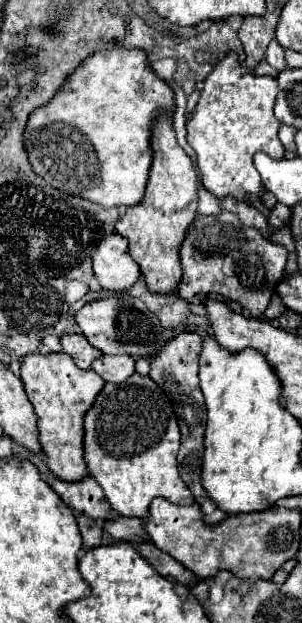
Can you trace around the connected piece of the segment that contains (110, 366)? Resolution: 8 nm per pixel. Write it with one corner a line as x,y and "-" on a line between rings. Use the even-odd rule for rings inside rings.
101,355
99,359
95,359
91,369
95,373
99,373
103,377
103,381
125,383
127,377
131,377
135,373
135,361
129,355
115,355
115,357

